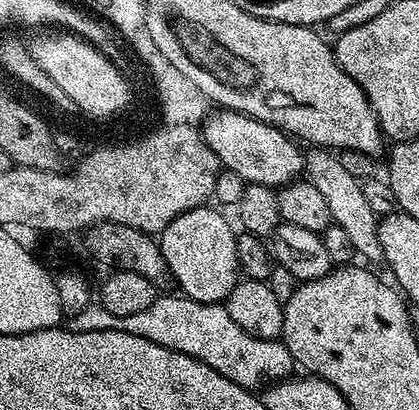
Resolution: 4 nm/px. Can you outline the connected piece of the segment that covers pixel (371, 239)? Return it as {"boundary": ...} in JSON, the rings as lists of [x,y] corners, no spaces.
{"boundary":[[[313,148],[305,154],[305,169],[308,181],[319,188],[319,193],[327,199],[327,205],[331,208],[333,225],[344,228],[348,238],[351,240],[354,251],[366,258],[364,261],[378,262],[383,259],[383,248],[379,244],[379,232],[377,224],[378,214],[371,210],[367,197],[364,196],[362,179],[357,179],[343,163],[340,162],[336,153],[330,152],[325,148]]]}

